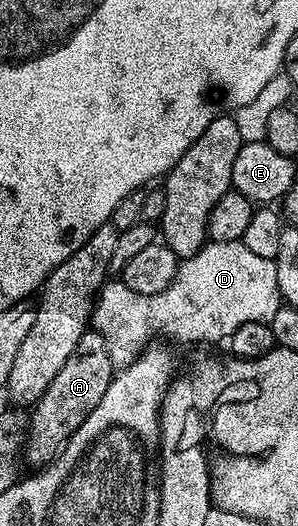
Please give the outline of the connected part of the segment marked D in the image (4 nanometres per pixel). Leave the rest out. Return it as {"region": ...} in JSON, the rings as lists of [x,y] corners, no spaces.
{"region":[[[243,240],[208,241],[200,246],[193,257],[185,257],[179,262],[173,281],[157,294],[139,294],[120,279],[109,280],[96,298],[91,324],[95,332],[106,339],[110,363],[113,370],[119,371],[134,363],[134,359],[138,359],[149,344],[159,338],[156,337],[159,333],[164,337],[177,337],[180,341],[220,341],[223,337],[225,340],[231,338],[232,333],[242,327],[242,323],[271,323],[281,304],[275,261],[254,255],[254,251],[250,251]]]}

